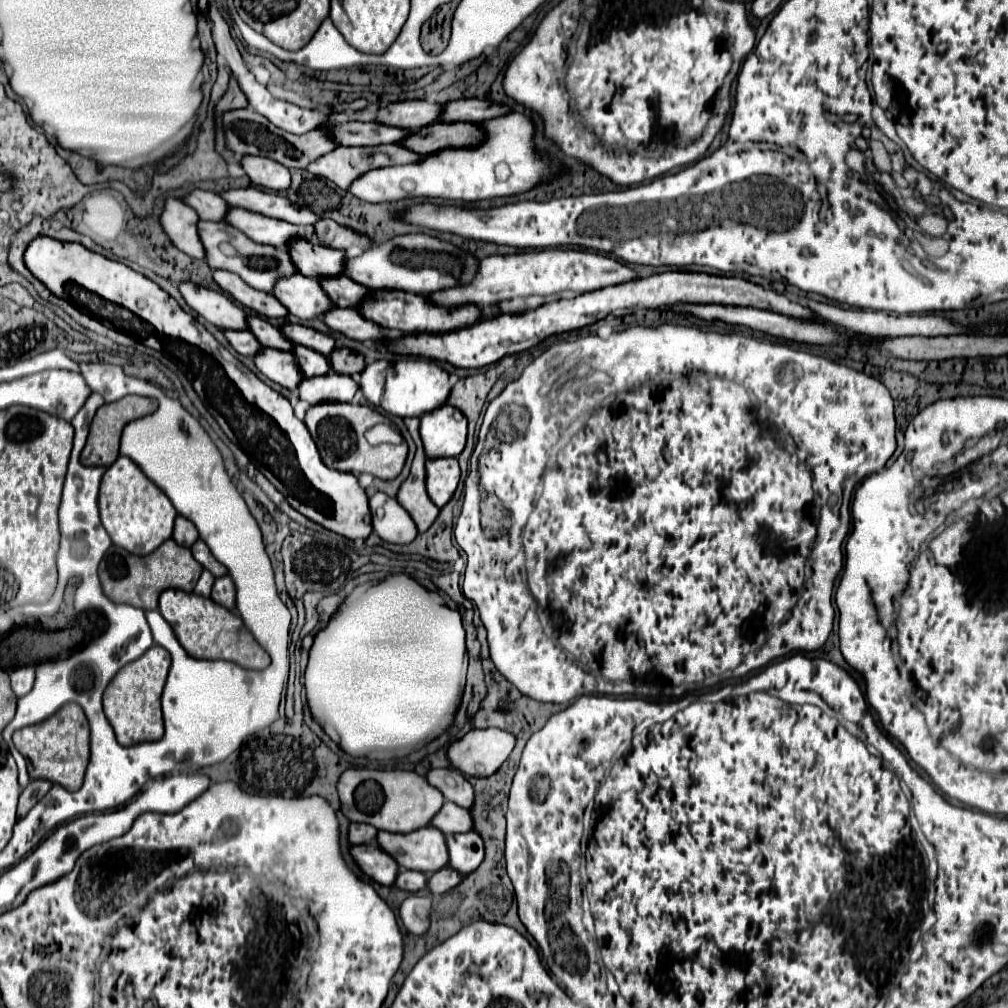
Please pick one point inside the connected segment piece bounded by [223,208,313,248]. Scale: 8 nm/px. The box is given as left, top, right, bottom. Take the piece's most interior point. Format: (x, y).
(259, 228)

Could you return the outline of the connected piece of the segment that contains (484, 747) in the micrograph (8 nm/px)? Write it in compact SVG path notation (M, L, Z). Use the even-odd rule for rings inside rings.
M499 728L469 730L461 740L453 742L447 758L455 770L471 778L489 778L509 758L515 746L513 734Z

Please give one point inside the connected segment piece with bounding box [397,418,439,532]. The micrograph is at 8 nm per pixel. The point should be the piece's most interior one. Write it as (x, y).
(412, 495)

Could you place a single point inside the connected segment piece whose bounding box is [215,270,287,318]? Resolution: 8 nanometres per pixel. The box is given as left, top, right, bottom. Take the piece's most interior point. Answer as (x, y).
(263, 303)

